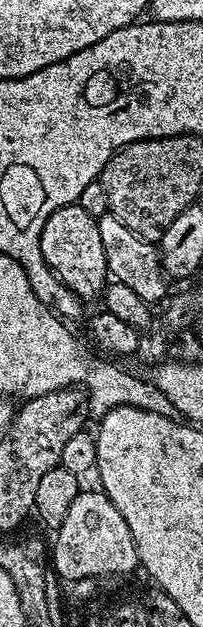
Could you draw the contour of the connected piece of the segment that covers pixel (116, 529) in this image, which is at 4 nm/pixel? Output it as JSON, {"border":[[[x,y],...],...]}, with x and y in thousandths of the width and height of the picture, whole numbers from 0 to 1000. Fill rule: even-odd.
{"border":[[[394,781],[360,805],[340,805],[340,818],[320,818],[320,831],[266,848],[271,872],[261,866],[241,892],[296,925],[502,927],[522,917],[645,917],[685,904],[675,869],[655,850],[635,850],[635,837],[616,837],[616,825],[576,818],[576,805],[502,781],[463,781]]]}

